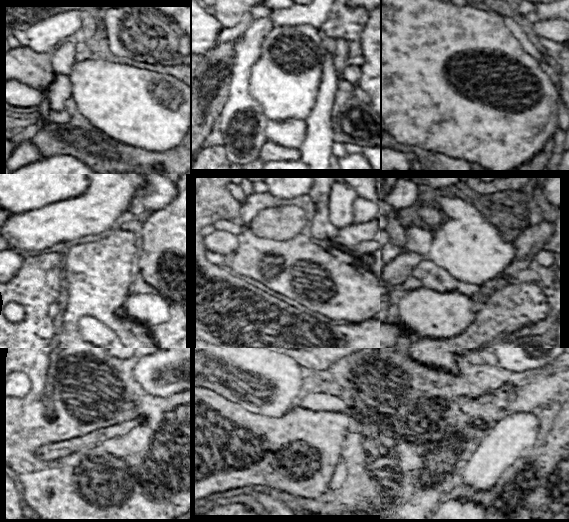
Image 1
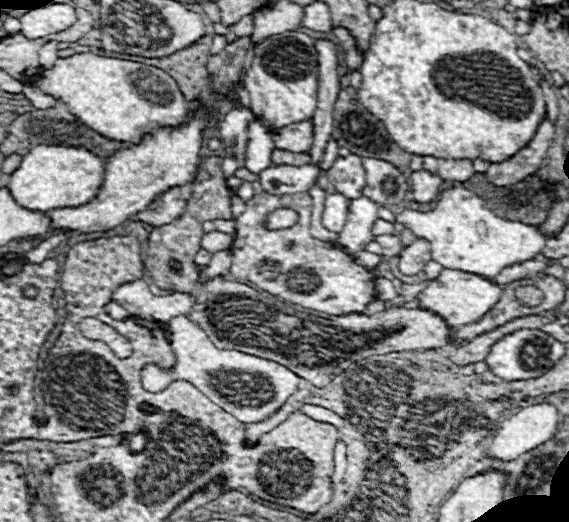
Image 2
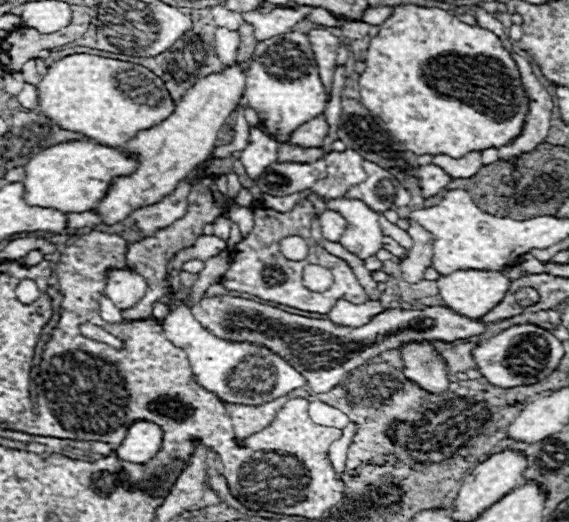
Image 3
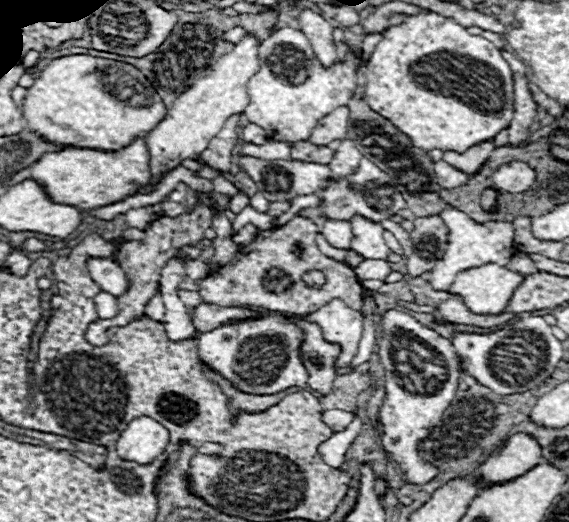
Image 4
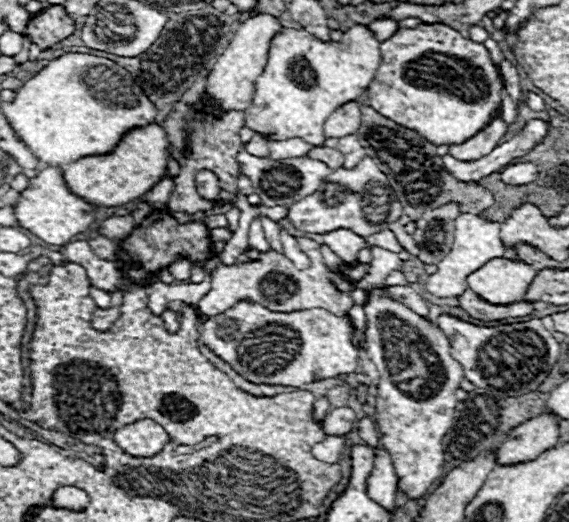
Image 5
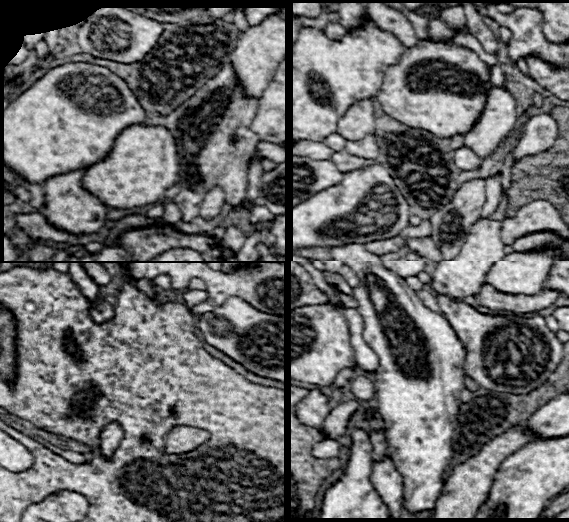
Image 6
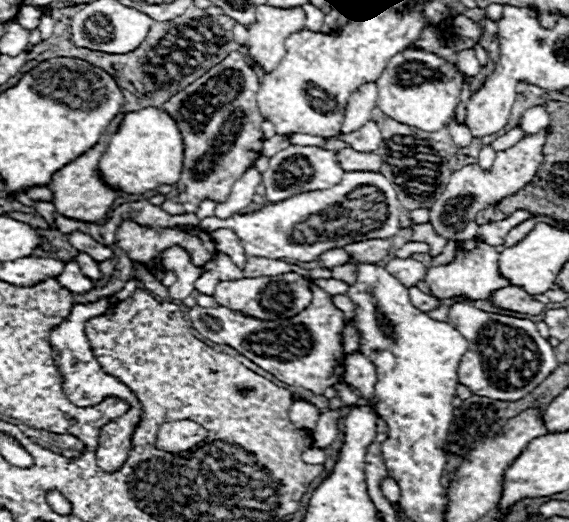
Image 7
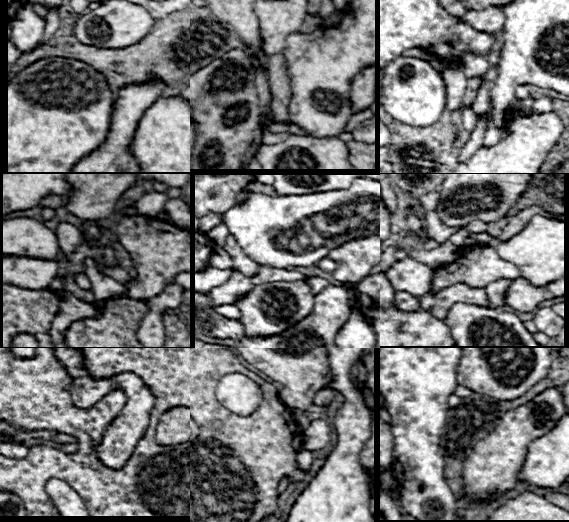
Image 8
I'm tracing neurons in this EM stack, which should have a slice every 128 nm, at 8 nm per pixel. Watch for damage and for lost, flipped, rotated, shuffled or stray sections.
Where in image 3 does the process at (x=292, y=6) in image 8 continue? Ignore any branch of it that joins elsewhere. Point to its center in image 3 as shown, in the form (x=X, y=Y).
(x=167, y=154)

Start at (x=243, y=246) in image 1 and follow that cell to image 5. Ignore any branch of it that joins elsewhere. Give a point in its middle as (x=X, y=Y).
(x=272, y=281)

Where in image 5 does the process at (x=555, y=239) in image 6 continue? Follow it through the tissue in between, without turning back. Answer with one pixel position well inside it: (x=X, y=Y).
(x=538, y=259)

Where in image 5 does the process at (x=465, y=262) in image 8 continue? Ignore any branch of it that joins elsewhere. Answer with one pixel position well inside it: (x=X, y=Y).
(x=477, y=241)

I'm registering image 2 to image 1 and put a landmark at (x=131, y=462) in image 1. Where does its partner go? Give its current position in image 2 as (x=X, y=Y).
(x=126, y=466)

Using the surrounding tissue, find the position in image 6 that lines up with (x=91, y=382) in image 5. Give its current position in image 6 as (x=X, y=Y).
(x=90, y=383)

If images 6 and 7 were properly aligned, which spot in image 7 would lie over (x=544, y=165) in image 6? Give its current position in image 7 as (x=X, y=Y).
(x=536, y=162)

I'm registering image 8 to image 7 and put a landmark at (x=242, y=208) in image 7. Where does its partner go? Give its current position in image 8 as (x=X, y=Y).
(x=247, y=208)

